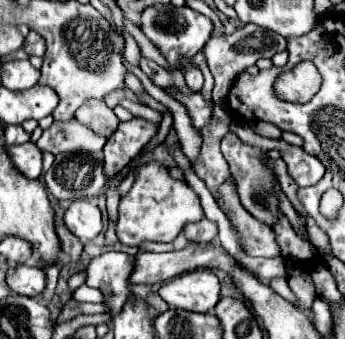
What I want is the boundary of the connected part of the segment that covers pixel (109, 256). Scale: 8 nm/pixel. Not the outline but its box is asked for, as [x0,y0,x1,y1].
[85,251,133,315]

